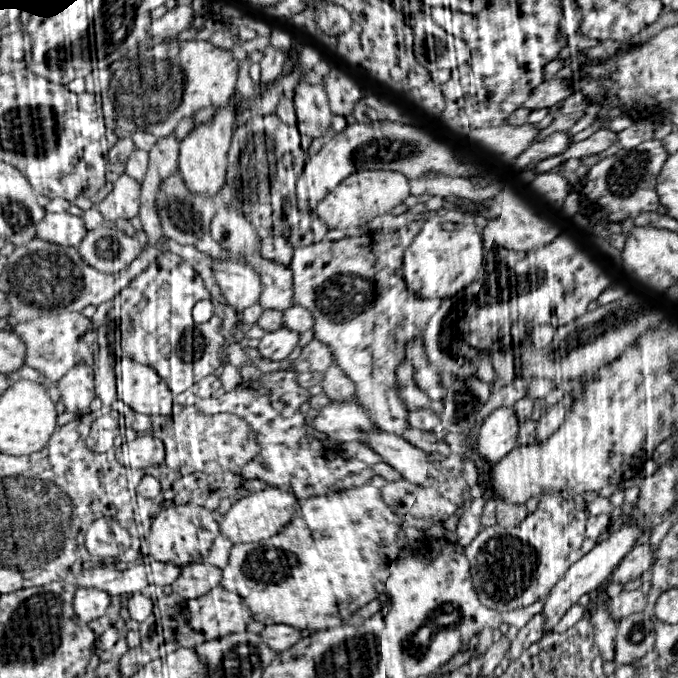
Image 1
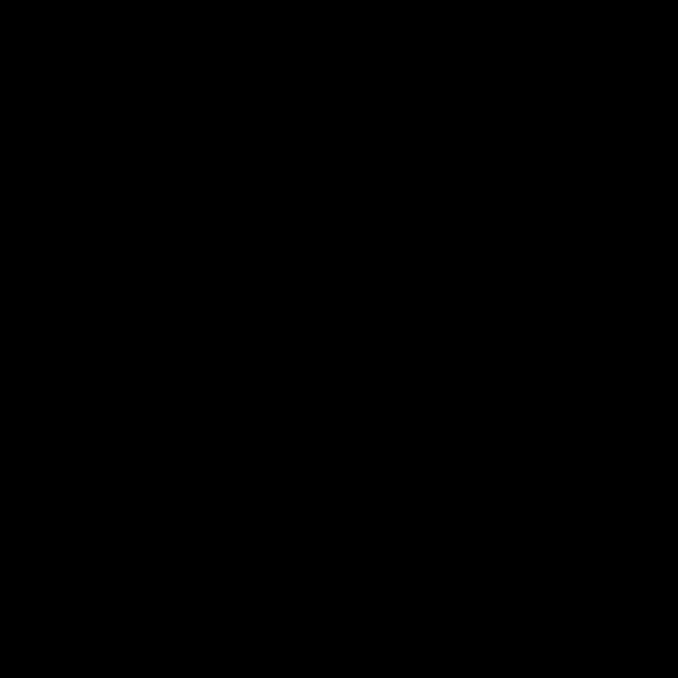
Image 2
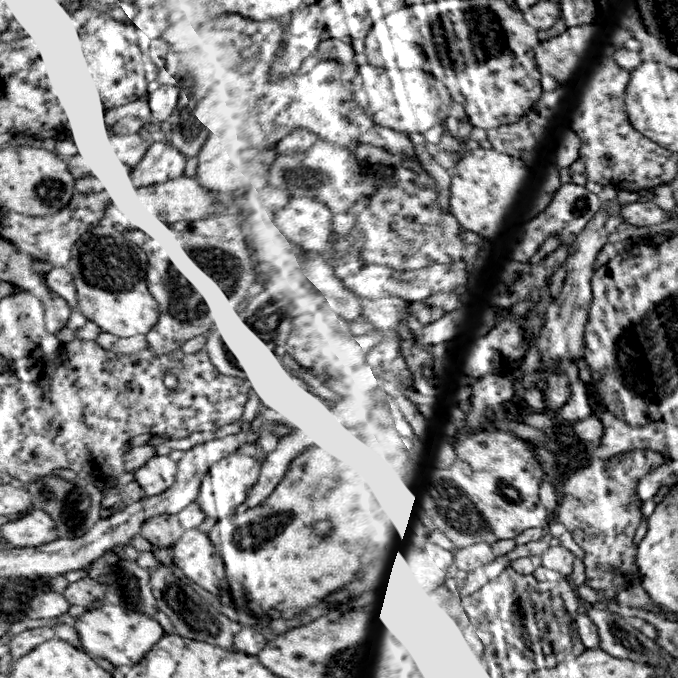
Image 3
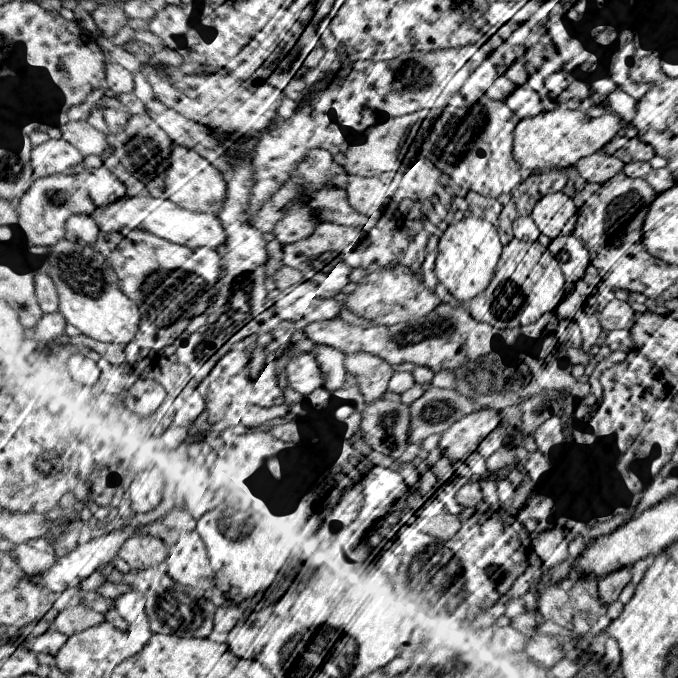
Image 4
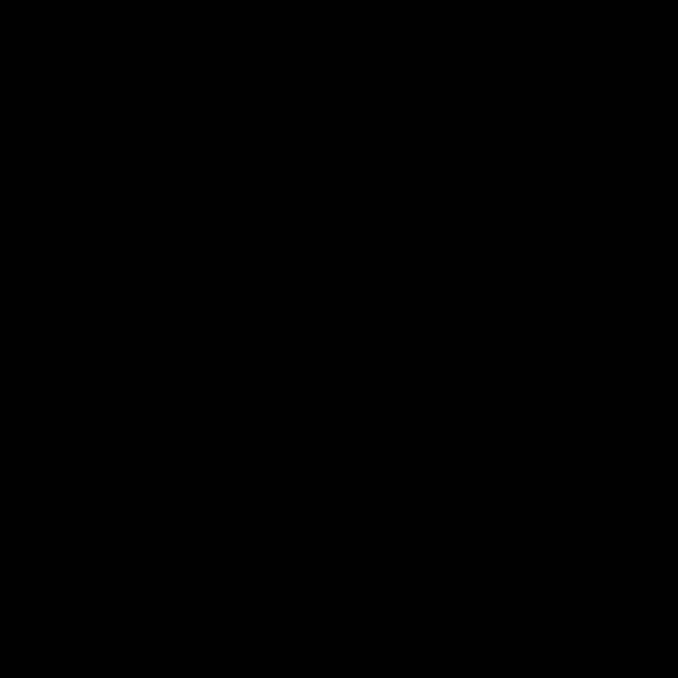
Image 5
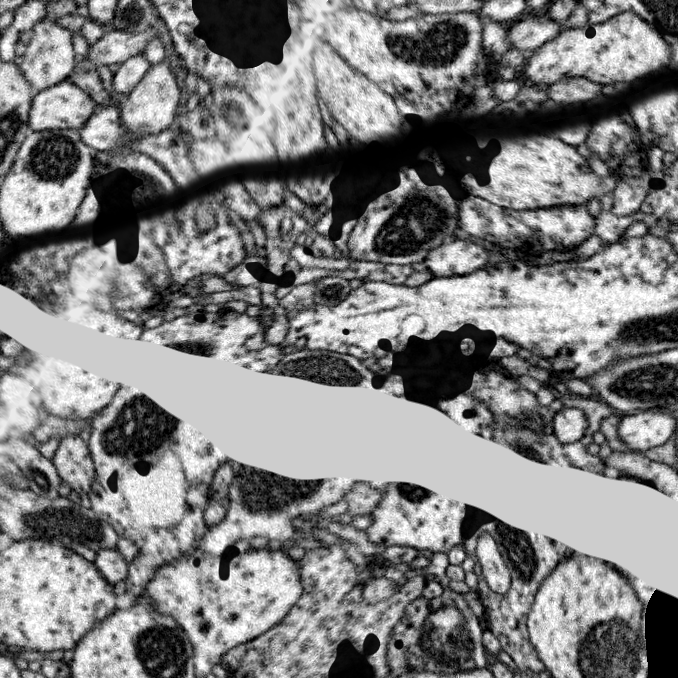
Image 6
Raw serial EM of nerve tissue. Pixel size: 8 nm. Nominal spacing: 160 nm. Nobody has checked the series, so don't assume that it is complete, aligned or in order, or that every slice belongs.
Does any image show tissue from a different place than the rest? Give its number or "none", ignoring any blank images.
none

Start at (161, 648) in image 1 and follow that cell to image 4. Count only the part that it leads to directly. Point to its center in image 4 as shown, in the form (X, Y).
(187, 558)

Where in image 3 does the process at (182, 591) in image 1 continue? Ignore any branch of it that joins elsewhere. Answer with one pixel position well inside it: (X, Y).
(163, 532)

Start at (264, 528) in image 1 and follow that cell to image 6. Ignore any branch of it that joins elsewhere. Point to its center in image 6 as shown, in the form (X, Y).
(83, 384)

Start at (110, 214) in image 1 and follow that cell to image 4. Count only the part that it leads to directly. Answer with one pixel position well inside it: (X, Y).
(84, 136)

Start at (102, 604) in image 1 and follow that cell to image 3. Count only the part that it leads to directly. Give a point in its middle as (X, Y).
(39, 529)

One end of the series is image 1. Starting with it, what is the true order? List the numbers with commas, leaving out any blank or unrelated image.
1, 4, 3, 6

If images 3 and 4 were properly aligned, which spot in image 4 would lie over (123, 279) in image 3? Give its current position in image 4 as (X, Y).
(90, 284)

